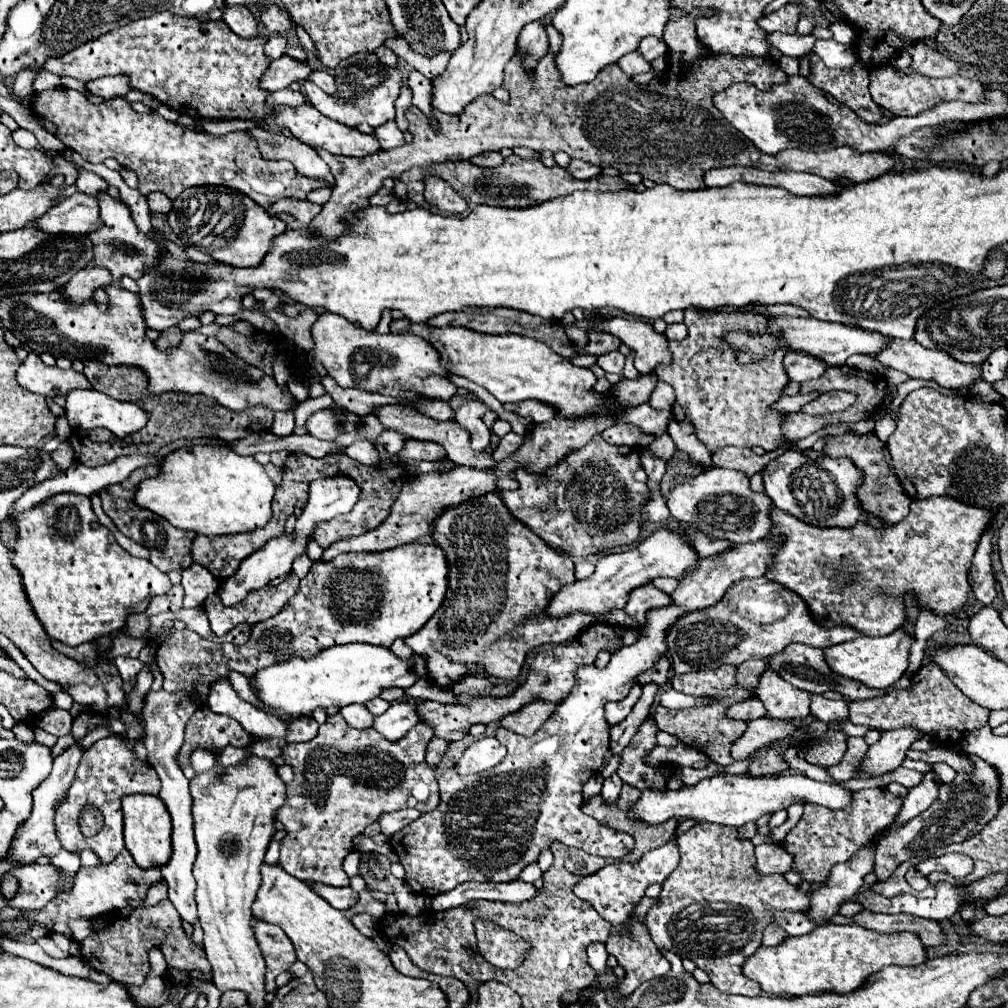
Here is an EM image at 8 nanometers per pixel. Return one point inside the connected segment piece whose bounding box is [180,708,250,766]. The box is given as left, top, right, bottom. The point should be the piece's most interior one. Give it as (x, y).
(206, 728)

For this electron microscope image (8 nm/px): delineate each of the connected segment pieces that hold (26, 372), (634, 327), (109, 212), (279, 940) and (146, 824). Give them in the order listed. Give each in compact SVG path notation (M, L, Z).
M28 354L28 358L18 368L18 382L28 392L40 396L66 396L76 388L92 388L84 374L70 370L60 370L58 366L46 366L38 354Z
M610 318L596 322L594 330L608 332L626 344L634 352L634 366L640 374L650 374L658 364L668 364L672 358L666 336L656 332L650 322Z
M102 192L98 194L98 202L100 202L100 218L104 222L104 228L90 234L94 242L94 262L108 268L116 282L120 282L122 276L130 276L132 280L140 278L140 270L144 270L148 262L156 262L156 250L162 250L162 246L152 240L154 232L142 234L136 228L130 210L122 200L114 200L106 192Z
M256 921L253 925L254 936L258 940L258 946L266 958L266 992L276 990L276 976L288 970L296 962L294 946L290 938L282 932L282 928L268 924L264 921Z
M130 794L122 798L122 812L124 812L124 842L134 862L140 868L154 868L164 866L172 856L172 822L164 802L158 796L150 794Z

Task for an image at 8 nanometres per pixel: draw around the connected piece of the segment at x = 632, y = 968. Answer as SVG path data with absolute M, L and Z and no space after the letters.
M672 838L662 848L656 848L652 852L644 854L644 858L640 858L638 862L608 864L602 870L598 870L596 874L590 874L588 878L582 878L576 884L576 894L580 894L580 898L590 902L596 908L596 912L608 924L612 924L612 932L606 940L606 950L608 950L608 954L614 954L618 964L626 970L624 980L618 982L612 990L614 998L632 994L642 982L662 976L670 968L668 960L660 954L660 950L652 942L644 922L634 918L634 908L638 906L638 902L642 900L642 896L650 884L662 884L672 874L672 870L678 866L678 858L680 858L678 846L676 846L676 840Z

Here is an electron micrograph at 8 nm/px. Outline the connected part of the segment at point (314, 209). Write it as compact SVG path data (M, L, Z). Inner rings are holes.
M284 198L284 200L276 202L276 206L274 206L272 210L268 210L268 214L276 216L278 212L288 212L288 214L292 214L300 224L308 226L308 224L316 218L316 214L318 214L320 210L322 210L322 206L318 206L318 204L312 204L312 202L296 202L296 200Z

